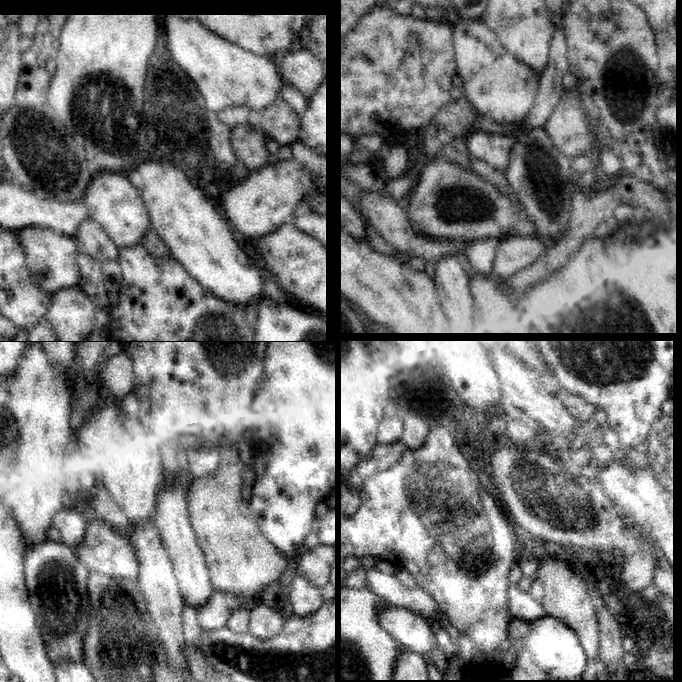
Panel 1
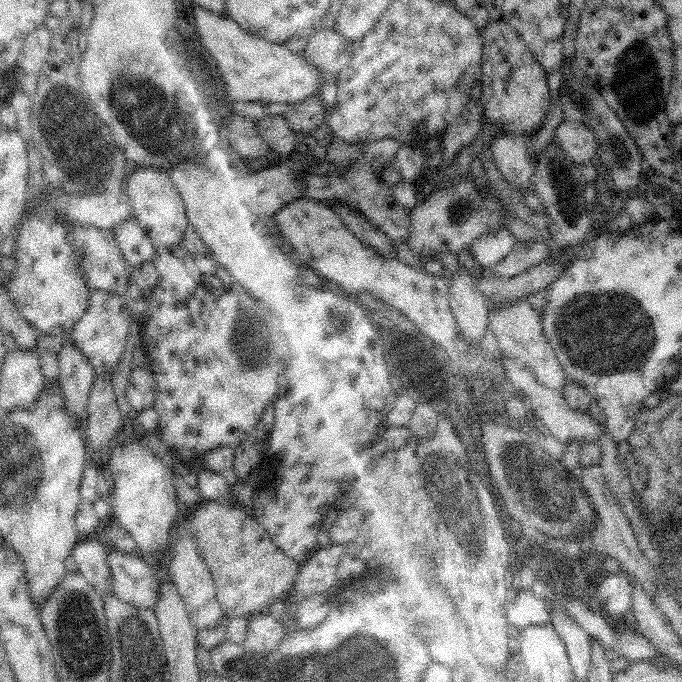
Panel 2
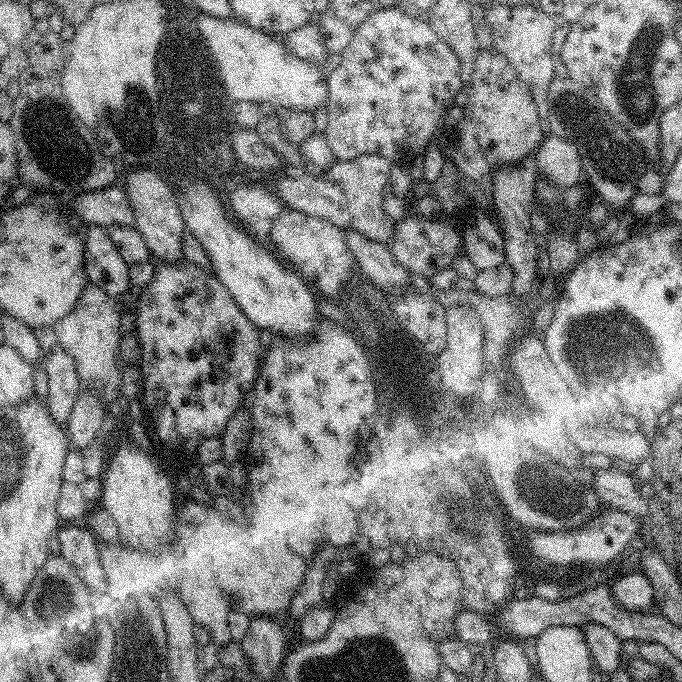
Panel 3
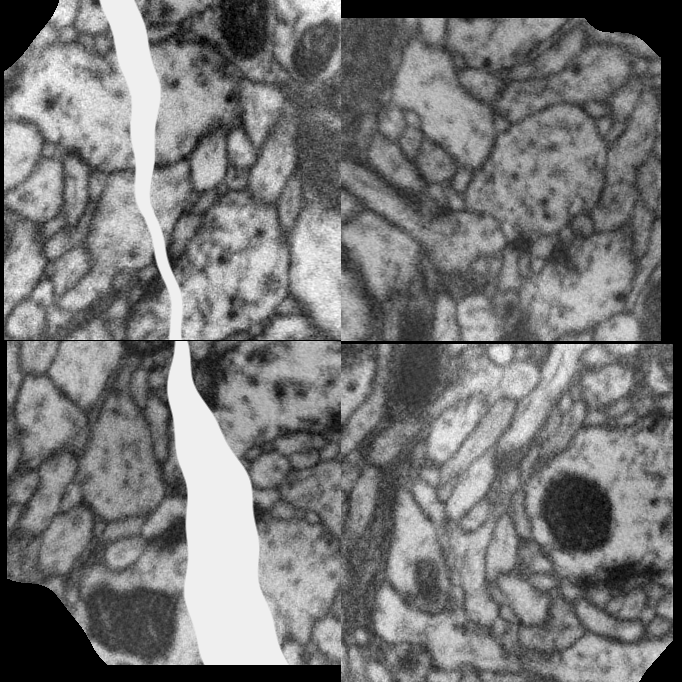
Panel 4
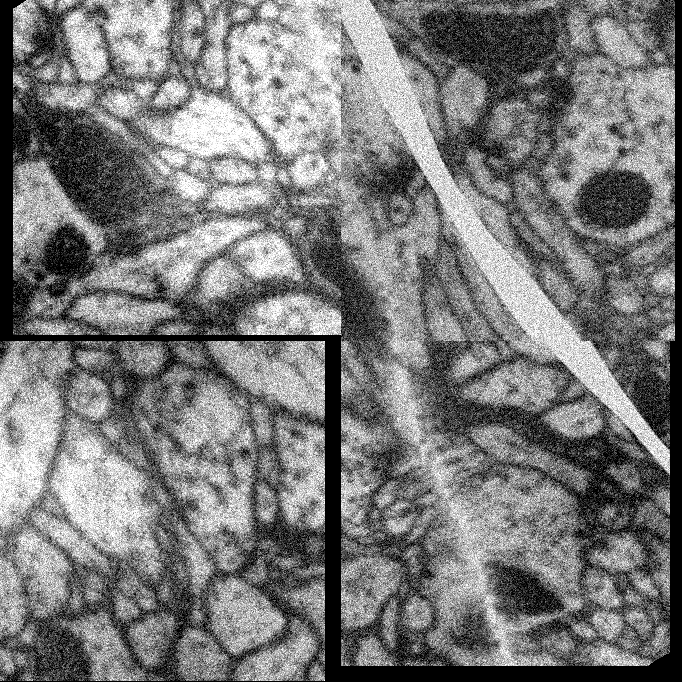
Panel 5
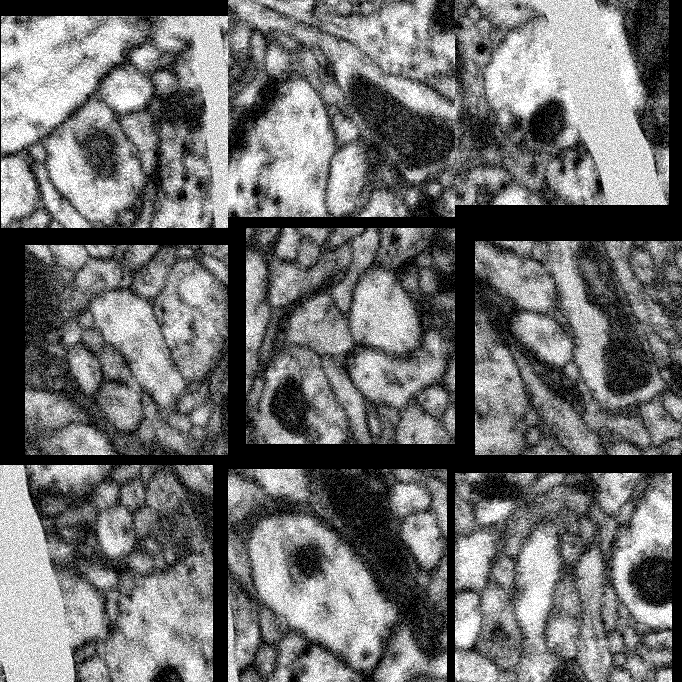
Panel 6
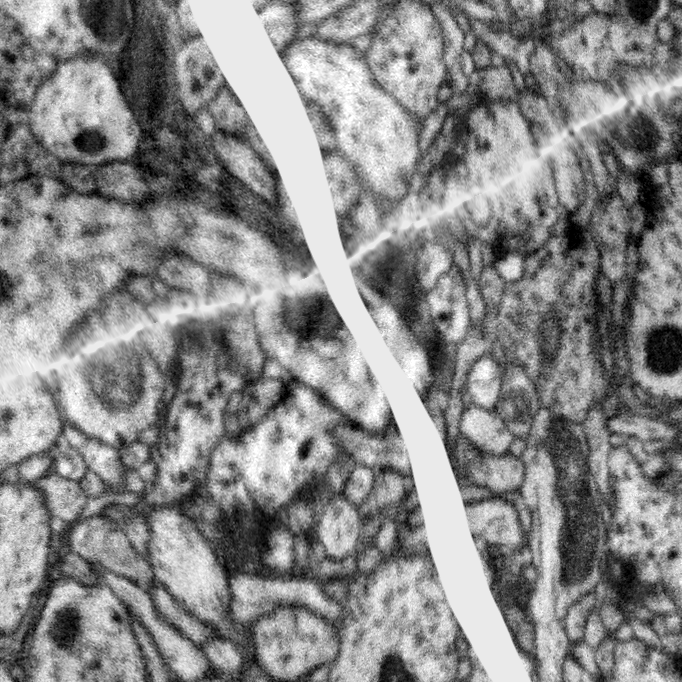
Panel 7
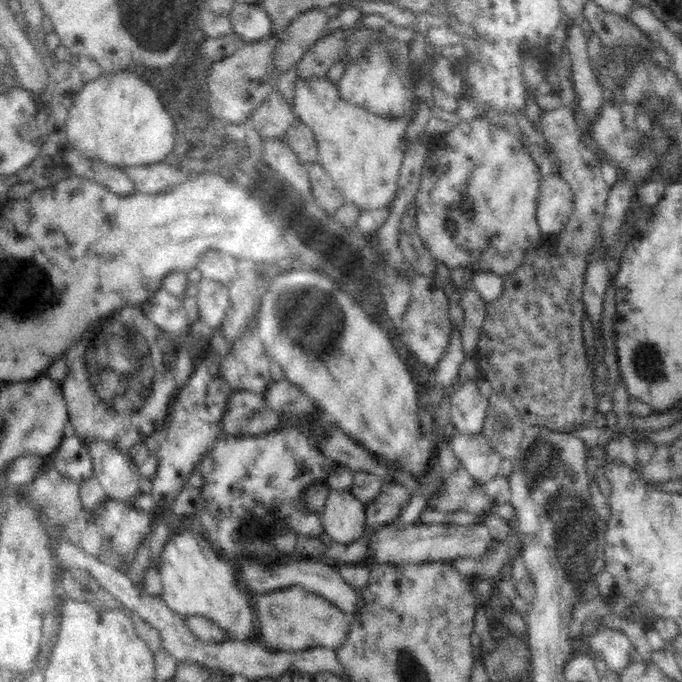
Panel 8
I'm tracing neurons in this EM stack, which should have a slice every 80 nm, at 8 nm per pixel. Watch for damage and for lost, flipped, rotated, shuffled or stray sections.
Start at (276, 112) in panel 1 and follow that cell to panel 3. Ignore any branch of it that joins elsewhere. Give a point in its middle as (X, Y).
(297, 128)

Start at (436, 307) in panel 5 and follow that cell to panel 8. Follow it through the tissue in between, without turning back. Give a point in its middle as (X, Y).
(468, 408)

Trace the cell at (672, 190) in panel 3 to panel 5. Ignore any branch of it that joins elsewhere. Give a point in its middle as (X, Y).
(618, 45)

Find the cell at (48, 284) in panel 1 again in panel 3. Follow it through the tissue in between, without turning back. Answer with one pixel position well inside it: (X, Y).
(107, 269)

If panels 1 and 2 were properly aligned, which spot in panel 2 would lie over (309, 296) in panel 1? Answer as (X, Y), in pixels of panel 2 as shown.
(326, 266)

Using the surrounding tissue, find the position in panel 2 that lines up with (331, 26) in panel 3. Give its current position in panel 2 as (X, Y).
(347, 20)

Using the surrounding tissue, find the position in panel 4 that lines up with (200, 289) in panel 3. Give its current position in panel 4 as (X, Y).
(271, 217)

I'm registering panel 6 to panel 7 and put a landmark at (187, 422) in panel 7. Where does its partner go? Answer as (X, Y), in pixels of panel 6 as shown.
(172, 220)

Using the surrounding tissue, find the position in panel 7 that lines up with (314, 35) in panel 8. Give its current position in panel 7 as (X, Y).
(330, 9)

